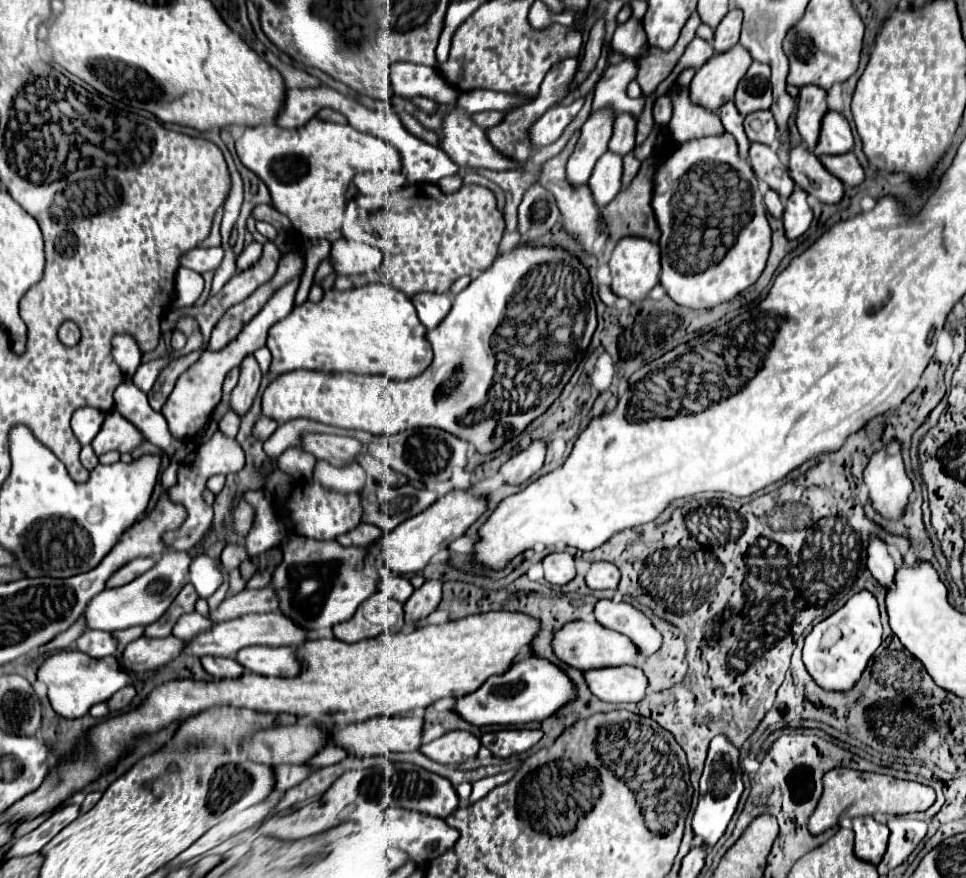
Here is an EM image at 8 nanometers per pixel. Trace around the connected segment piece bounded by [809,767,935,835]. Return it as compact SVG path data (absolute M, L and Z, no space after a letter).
M831 769L823 777L823 795L819 799L819 805L815 813L809 819L809 831L813 835L819 835L831 827L837 825L839 817L845 811L851 810L851 815L855 817L871 816L878 812L889 816L905 815L911 811L925 811L935 803L935 791L927 785L915 783L915 781L903 781L887 775L877 775L877 773L861 773L855 769Z

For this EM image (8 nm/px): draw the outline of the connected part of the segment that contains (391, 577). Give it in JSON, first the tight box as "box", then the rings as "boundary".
{"box":[379,573,413,603],"boundary":[[[383,573],[379,589],[383,593],[387,593],[387,597],[395,597],[401,603],[405,603],[411,597],[411,593],[413,593],[411,581],[407,577],[399,577],[395,573]]]}

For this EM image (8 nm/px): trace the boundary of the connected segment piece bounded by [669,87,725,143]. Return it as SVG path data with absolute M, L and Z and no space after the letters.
M681 87L681 91L673 97L673 117L669 121L669 131L675 143L683 143L689 139L719 135L725 129L715 111L689 101L689 89Z

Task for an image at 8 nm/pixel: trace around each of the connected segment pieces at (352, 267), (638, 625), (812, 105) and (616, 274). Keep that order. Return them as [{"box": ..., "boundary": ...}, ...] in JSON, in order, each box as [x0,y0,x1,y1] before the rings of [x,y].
[{"box":[331,239,383,275],"boundary":[[[337,239],[331,247],[331,263],[339,275],[371,273],[377,269],[377,259],[383,259],[381,251],[355,241]]]},{"box":[595,599,663,655],"boundary":[[[601,599],[595,605],[595,617],[603,627],[631,637],[647,655],[655,653],[663,643],[663,635],[653,627],[651,619],[631,603]]]},{"box":[795,85,827,149],"boundary":[[[805,85],[799,91],[795,125],[799,129],[803,143],[807,143],[809,149],[815,147],[815,141],[819,139],[819,121],[823,119],[823,113],[827,113],[825,95],[827,93],[817,85]]]},{"box":[609,237,659,303],"boundary":[[[623,237],[611,253],[609,267],[613,277],[613,293],[619,297],[627,297],[631,303],[639,303],[645,299],[647,291],[659,283],[659,245],[641,237]]]}]

